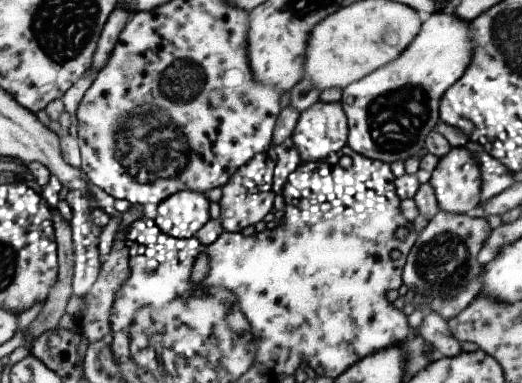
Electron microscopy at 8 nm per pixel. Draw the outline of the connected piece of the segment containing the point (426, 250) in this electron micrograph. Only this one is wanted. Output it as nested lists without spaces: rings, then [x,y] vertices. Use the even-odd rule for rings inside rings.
[[[439,210],[407,255],[401,275],[404,285],[424,295],[430,311],[436,311],[445,320],[456,317],[480,295],[480,275],[484,267],[478,263],[478,253],[492,230],[484,217],[450,215]]]

